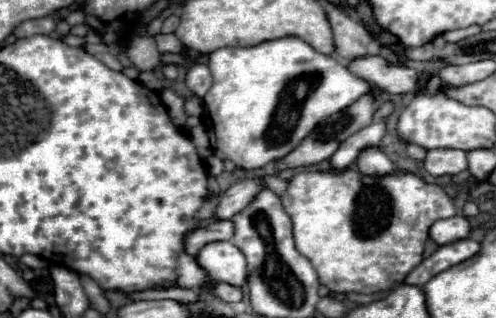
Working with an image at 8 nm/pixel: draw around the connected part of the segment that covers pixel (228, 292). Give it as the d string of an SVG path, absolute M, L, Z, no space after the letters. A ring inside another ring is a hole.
M212 283L212 293L222 299L222 301L240 301L242 299L242 289L240 287L232 287L226 283Z

